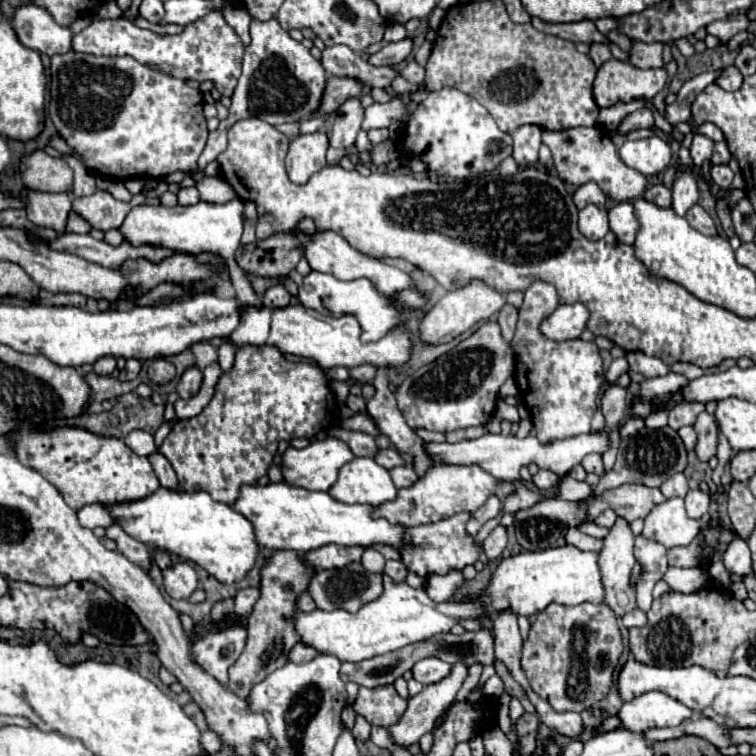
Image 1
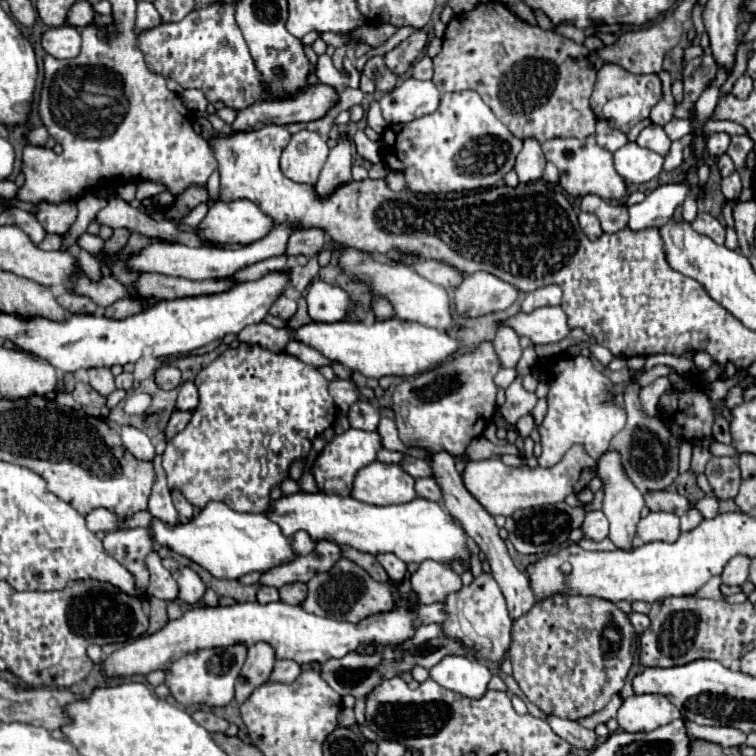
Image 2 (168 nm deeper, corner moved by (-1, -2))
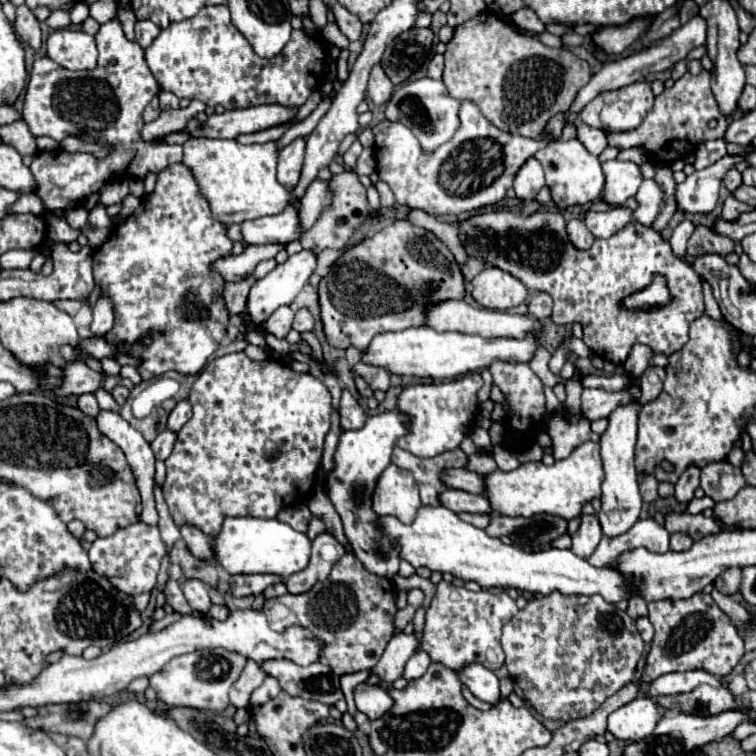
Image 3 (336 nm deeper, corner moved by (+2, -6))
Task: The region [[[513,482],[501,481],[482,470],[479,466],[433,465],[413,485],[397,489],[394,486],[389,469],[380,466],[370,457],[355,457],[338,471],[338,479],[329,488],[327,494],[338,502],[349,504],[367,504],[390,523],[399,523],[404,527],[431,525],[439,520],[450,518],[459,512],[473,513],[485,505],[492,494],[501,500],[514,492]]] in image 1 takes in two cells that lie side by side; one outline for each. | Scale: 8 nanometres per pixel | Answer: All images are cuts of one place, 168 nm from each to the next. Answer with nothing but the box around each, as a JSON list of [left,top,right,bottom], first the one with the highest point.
[[327,457,395,509],[375,465,514,527]]

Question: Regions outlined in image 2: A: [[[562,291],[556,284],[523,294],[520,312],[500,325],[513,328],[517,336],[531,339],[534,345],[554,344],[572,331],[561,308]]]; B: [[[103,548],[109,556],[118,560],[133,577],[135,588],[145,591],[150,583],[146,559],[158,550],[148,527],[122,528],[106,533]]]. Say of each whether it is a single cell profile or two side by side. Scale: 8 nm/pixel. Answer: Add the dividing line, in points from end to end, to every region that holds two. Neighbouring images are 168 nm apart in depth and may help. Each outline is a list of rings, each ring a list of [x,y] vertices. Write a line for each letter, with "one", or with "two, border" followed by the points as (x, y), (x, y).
A: two, border (560, 305), (544, 305), (530, 312), (520, 311)
B: one

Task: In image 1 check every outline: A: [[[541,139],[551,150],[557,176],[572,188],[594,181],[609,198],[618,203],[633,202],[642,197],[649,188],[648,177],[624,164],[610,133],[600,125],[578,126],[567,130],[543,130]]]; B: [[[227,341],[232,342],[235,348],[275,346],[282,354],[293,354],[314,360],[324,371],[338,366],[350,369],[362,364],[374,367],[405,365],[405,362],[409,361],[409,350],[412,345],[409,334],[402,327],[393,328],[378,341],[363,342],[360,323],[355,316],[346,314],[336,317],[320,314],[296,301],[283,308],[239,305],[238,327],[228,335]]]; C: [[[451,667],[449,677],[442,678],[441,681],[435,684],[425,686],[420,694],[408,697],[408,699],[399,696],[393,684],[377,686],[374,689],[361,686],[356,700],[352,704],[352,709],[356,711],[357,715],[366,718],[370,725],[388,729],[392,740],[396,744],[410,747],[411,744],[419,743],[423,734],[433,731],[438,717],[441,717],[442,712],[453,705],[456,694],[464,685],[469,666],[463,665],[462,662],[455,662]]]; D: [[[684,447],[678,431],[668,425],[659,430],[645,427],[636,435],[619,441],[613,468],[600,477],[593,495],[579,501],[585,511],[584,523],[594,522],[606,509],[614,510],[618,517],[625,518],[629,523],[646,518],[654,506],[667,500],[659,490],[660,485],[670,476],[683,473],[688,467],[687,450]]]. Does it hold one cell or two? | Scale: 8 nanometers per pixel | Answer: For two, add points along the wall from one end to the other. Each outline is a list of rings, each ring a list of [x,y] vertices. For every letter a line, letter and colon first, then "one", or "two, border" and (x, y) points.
A: one
B: one
C: two, border (407, 699), (406, 707), (401, 715), (387, 728)
D: two, border (658, 487), (650, 487), (640, 483), (622, 483), (593, 495)

